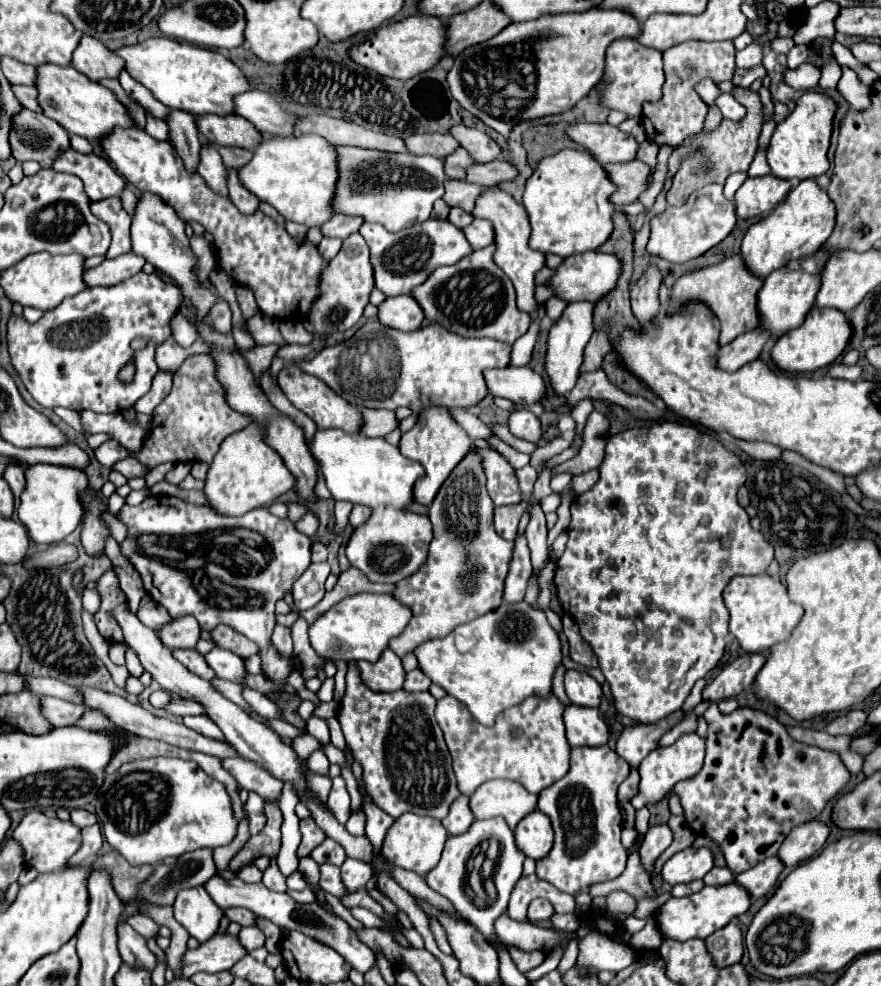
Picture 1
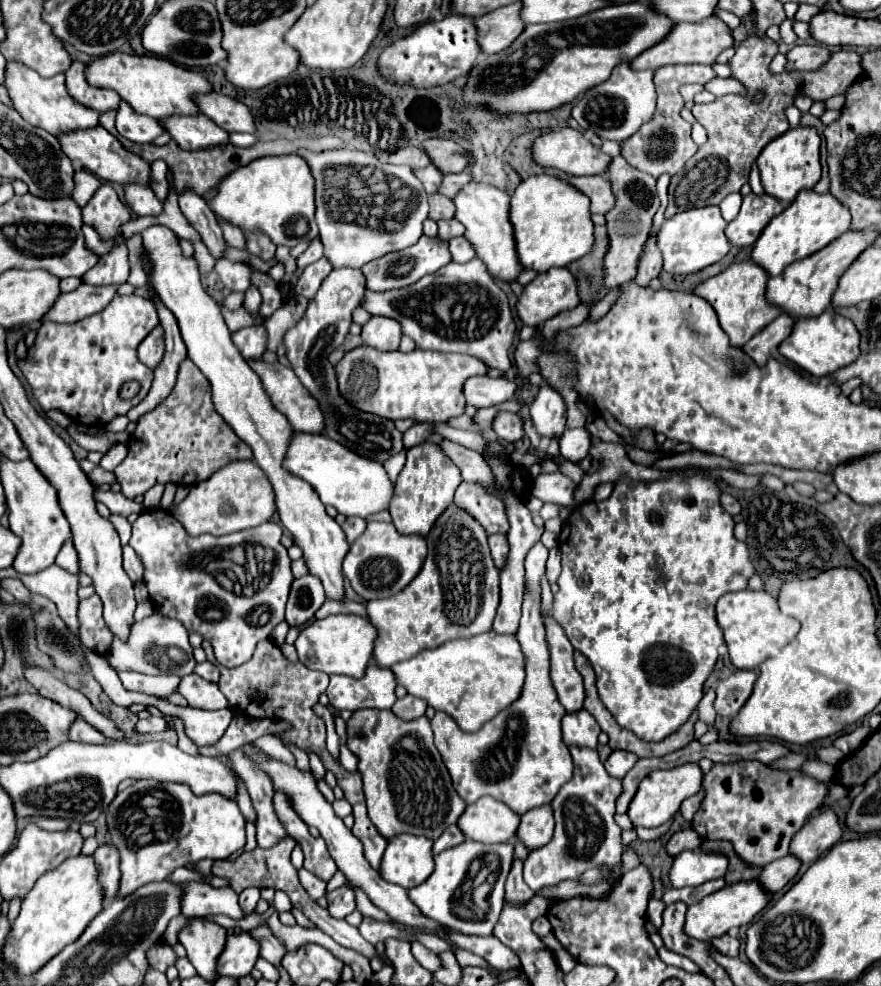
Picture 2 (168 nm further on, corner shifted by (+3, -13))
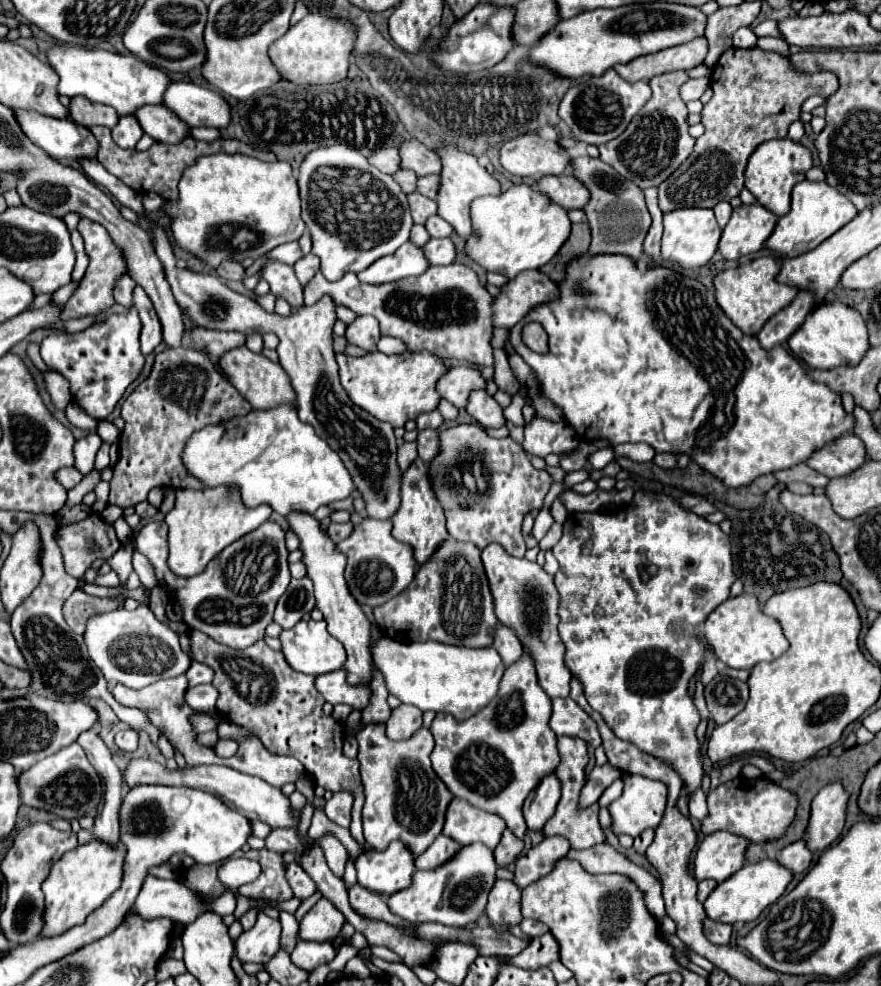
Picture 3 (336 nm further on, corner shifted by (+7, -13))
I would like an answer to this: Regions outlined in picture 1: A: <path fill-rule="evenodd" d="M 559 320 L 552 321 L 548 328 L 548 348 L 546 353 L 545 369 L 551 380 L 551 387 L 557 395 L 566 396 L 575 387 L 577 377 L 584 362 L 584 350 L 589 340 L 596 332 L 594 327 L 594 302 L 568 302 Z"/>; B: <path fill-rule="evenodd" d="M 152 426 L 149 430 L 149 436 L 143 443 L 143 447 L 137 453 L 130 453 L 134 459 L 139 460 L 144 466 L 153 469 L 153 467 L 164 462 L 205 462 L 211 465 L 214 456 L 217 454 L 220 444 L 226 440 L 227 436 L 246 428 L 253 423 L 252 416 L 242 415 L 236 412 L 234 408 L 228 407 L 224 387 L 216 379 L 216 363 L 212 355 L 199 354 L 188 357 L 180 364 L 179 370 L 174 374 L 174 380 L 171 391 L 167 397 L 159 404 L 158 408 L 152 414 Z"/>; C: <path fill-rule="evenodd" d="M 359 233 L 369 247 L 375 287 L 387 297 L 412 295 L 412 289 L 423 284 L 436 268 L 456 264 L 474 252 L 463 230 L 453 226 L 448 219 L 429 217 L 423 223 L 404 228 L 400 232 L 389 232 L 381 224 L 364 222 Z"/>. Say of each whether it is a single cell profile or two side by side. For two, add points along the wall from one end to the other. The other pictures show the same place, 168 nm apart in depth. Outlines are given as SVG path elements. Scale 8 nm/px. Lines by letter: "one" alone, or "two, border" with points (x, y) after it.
A: one
B: one
C: one

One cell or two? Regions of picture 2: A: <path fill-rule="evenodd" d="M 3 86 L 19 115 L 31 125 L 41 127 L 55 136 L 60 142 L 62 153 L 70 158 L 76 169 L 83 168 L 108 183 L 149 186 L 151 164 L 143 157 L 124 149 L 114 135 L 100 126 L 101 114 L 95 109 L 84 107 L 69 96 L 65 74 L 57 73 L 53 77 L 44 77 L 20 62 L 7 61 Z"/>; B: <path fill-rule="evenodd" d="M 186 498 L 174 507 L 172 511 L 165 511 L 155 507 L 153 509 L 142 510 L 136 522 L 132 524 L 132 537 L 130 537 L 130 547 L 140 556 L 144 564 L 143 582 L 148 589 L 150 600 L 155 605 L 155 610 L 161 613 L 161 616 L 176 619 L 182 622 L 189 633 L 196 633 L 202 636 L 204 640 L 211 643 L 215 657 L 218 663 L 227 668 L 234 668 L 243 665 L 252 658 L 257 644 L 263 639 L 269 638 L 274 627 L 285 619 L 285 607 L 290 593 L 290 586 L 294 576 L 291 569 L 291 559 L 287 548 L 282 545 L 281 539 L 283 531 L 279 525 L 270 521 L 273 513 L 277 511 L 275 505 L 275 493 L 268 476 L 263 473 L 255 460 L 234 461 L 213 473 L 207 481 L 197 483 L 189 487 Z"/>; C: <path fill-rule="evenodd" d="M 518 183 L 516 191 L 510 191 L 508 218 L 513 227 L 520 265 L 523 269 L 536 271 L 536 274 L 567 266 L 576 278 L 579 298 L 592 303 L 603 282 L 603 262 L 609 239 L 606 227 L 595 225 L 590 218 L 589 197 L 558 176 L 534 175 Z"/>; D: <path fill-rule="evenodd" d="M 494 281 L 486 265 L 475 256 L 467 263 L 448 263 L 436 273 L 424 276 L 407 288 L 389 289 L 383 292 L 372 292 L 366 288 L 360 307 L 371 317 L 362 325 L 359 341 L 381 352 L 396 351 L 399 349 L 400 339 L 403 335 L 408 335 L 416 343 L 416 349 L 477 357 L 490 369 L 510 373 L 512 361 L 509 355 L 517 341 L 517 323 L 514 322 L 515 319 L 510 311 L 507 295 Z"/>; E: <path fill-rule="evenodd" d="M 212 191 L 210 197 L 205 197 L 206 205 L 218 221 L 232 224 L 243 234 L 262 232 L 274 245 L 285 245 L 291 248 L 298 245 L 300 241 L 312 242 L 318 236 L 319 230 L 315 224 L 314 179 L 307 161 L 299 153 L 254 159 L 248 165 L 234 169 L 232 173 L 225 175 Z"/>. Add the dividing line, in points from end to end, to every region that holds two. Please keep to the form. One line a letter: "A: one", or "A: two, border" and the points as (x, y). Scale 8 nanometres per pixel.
A: two, border (99, 124), (94, 127), (59, 132), (55, 136)
B: two, border (171, 512), (183, 529), (191, 536), (205, 533), (220, 536), (269, 521)
C: two, border (595, 225), (593, 227), (593, 244), (590, 250), (584, 256), (566, 265)
D: two, border (371, 316), (388, 316), (399, 325), (403, 334)
E: one

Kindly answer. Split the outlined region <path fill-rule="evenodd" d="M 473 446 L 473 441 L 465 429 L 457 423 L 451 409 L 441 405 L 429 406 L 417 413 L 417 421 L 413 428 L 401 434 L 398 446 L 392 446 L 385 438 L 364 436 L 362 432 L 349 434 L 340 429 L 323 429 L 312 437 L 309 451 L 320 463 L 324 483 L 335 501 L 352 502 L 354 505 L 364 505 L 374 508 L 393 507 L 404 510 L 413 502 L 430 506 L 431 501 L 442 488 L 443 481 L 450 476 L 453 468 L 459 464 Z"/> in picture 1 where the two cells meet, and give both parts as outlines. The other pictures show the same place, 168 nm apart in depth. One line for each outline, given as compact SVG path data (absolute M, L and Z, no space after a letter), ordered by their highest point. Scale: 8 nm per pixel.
M429 404L420 410L413 428L401 434L398 445L402 456L420 462L424 468L424 476L415 484L415 501L423 506L430 506L437 491L442 488L443 481L450 476L453 468L467 455L467 452L470 452L472 446L473 441L465 429L457 423L450 408Z
M323 429L316 432L308 445L314 459L320 463L324 483L335 501L352 502L354 505L364 505L374 508L393 507L404 510L415 501L414 489L416 481L424 476L424 468L420 462L405 458L398 446L392 446L385 438L364 436L362 432L349 434L340 429Z

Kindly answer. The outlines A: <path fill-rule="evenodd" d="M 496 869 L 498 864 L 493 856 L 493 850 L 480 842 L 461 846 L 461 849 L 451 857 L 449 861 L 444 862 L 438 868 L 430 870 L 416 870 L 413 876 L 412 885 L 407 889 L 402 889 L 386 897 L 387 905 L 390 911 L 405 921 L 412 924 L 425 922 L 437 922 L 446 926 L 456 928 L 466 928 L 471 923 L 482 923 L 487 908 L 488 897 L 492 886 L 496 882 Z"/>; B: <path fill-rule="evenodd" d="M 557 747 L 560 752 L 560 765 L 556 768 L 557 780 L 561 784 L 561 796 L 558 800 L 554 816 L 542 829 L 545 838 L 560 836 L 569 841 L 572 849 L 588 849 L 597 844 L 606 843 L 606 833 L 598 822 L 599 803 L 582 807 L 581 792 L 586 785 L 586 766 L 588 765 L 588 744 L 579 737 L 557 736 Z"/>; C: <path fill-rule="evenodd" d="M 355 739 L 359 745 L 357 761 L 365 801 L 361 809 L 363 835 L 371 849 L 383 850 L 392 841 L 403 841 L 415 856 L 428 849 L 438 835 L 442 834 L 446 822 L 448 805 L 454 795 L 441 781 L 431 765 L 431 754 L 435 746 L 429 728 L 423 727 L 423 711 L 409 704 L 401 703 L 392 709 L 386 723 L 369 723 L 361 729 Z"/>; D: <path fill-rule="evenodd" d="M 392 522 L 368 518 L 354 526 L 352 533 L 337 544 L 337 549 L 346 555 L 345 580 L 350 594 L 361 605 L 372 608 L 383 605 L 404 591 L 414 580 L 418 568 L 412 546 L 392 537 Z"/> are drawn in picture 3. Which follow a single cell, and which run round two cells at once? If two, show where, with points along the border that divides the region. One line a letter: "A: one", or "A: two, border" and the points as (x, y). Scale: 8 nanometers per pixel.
A: one
B: one
C: two, border (385, 724), (385, 732), (393, 740), (407, 738), (422, 726)
D: one

